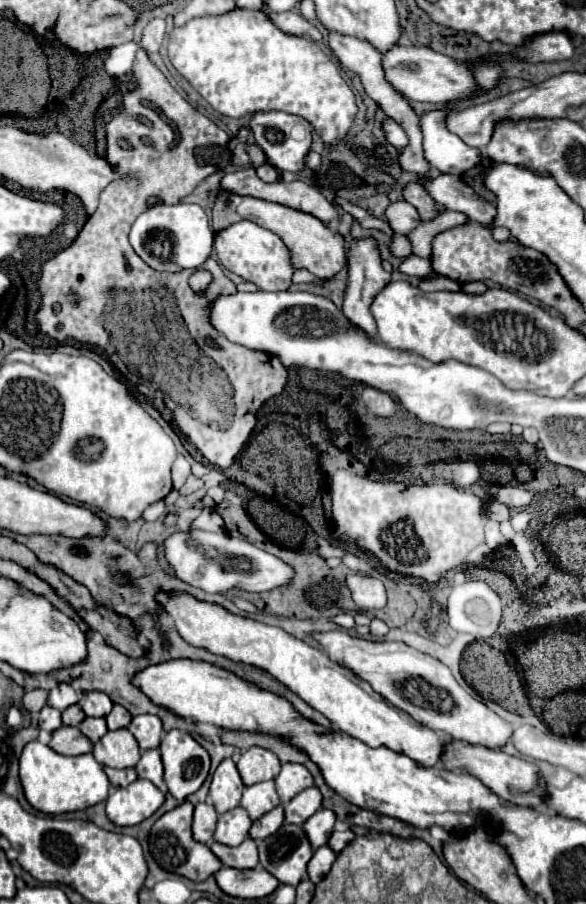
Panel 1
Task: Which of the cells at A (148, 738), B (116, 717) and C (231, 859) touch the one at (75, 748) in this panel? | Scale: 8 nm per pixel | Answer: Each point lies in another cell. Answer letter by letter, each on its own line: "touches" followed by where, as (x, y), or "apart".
A: apart
B: apart
C: apart

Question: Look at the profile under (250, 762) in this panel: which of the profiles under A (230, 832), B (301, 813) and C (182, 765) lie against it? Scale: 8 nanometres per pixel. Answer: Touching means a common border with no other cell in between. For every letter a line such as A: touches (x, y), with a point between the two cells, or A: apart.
A: apart
B: apart
C: apart

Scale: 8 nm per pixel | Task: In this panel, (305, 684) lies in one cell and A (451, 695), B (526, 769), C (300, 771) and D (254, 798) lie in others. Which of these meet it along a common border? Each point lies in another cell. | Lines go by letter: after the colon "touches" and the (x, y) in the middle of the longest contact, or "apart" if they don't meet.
A: touches (372, 687)
B: touches (441, 754)
C: apart
D: apart

